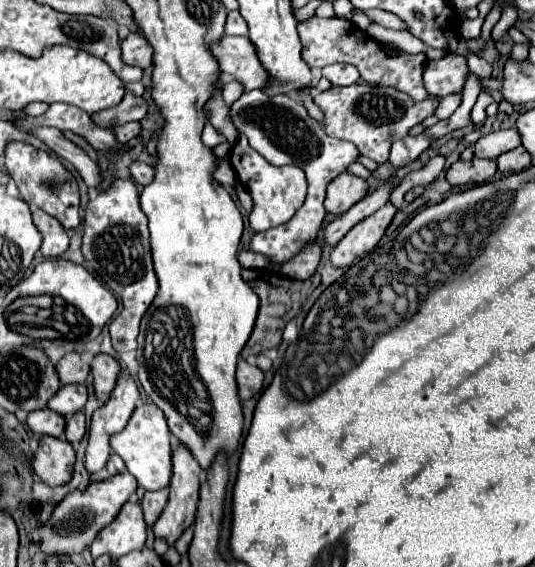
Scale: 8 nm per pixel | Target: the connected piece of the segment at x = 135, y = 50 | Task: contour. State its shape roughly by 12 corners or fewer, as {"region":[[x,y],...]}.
{"region":[[141,33],[123,43],[123,61],[141,69],[151,67],[153,47]]}

